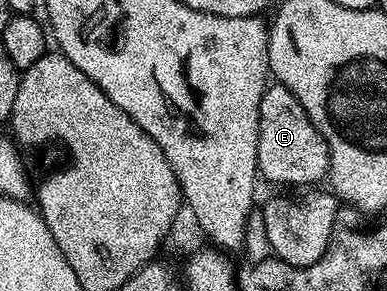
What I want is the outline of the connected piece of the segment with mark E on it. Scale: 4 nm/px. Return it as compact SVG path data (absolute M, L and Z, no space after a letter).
M266 85L259 104L257 137L257 172L277 188L309 188L326 181L329 172L327 140L319 132L299 100L286 86Z

